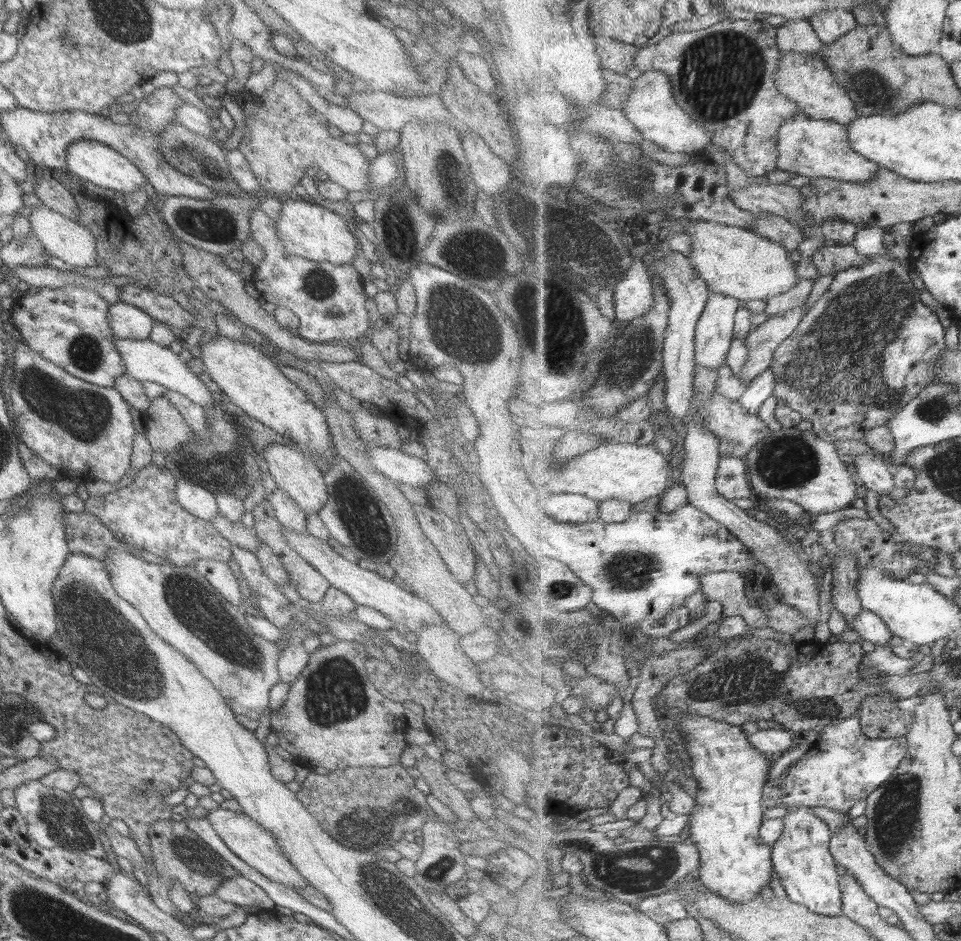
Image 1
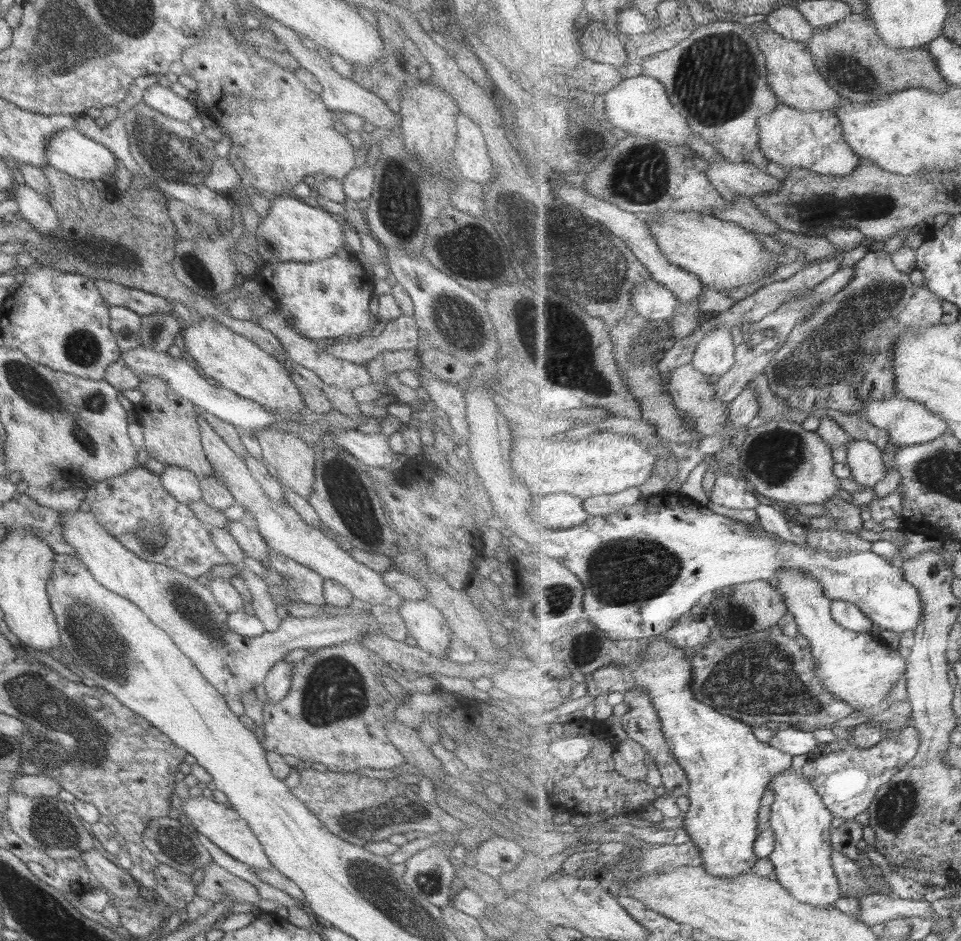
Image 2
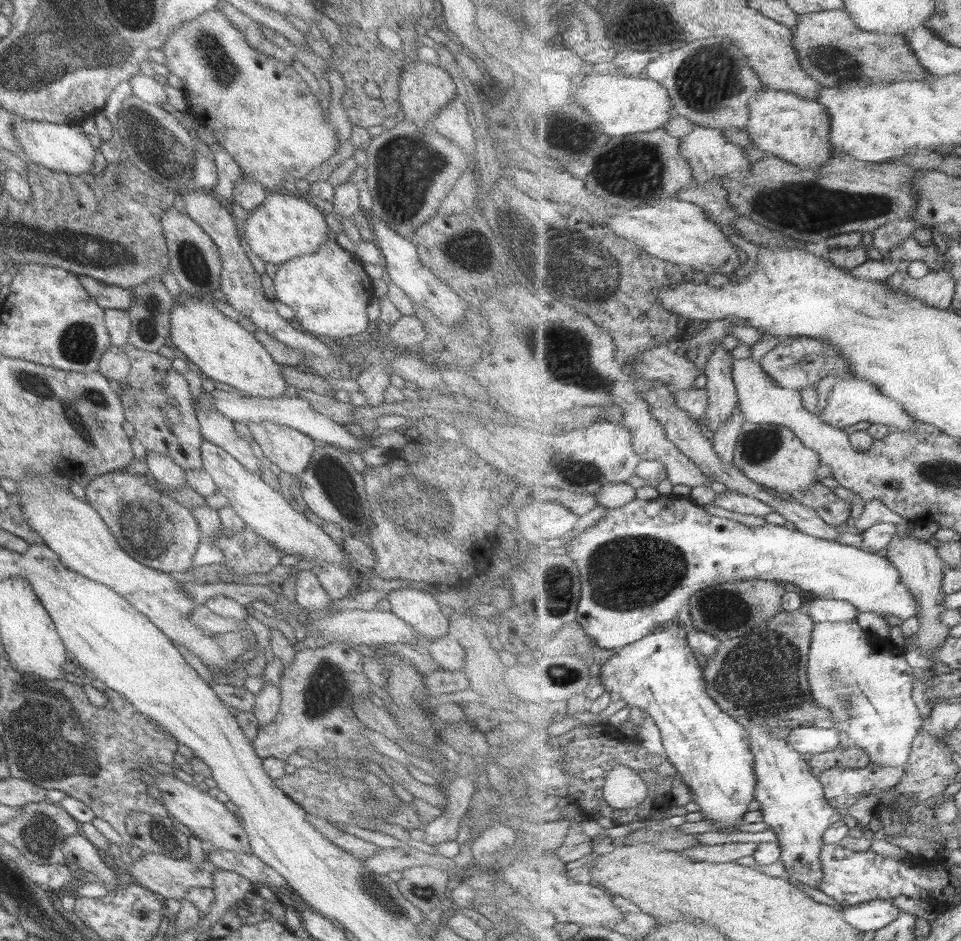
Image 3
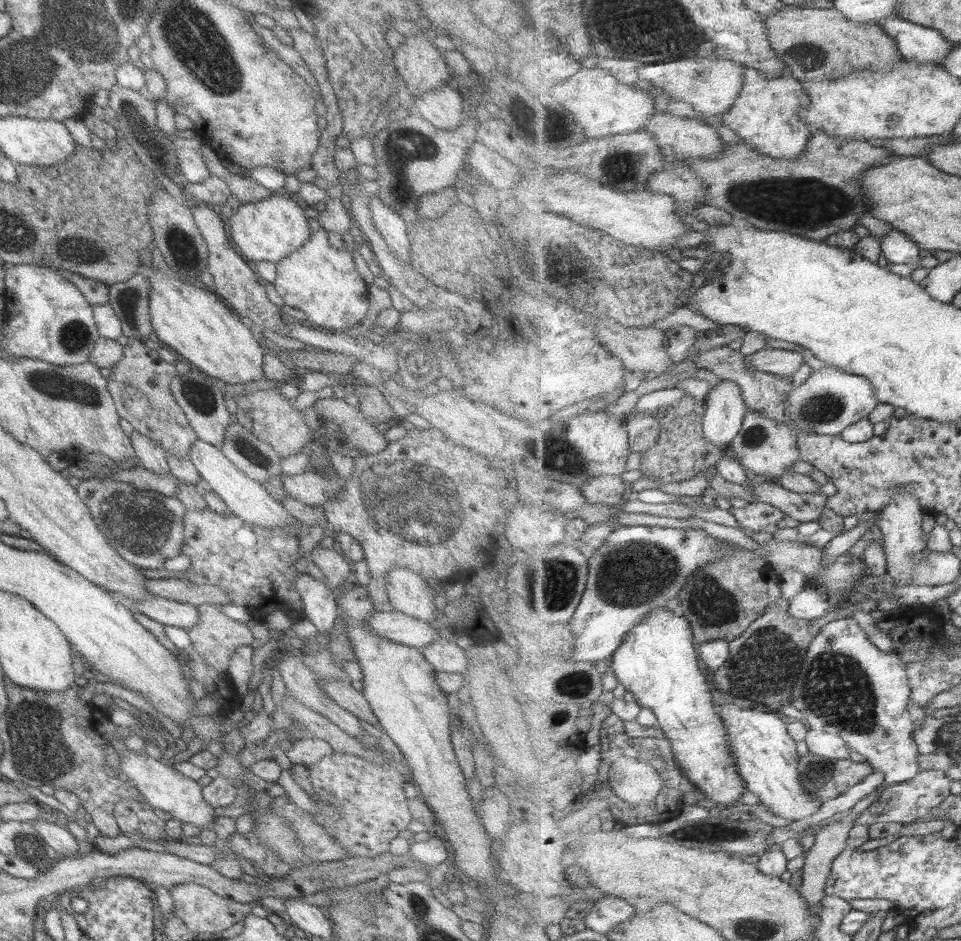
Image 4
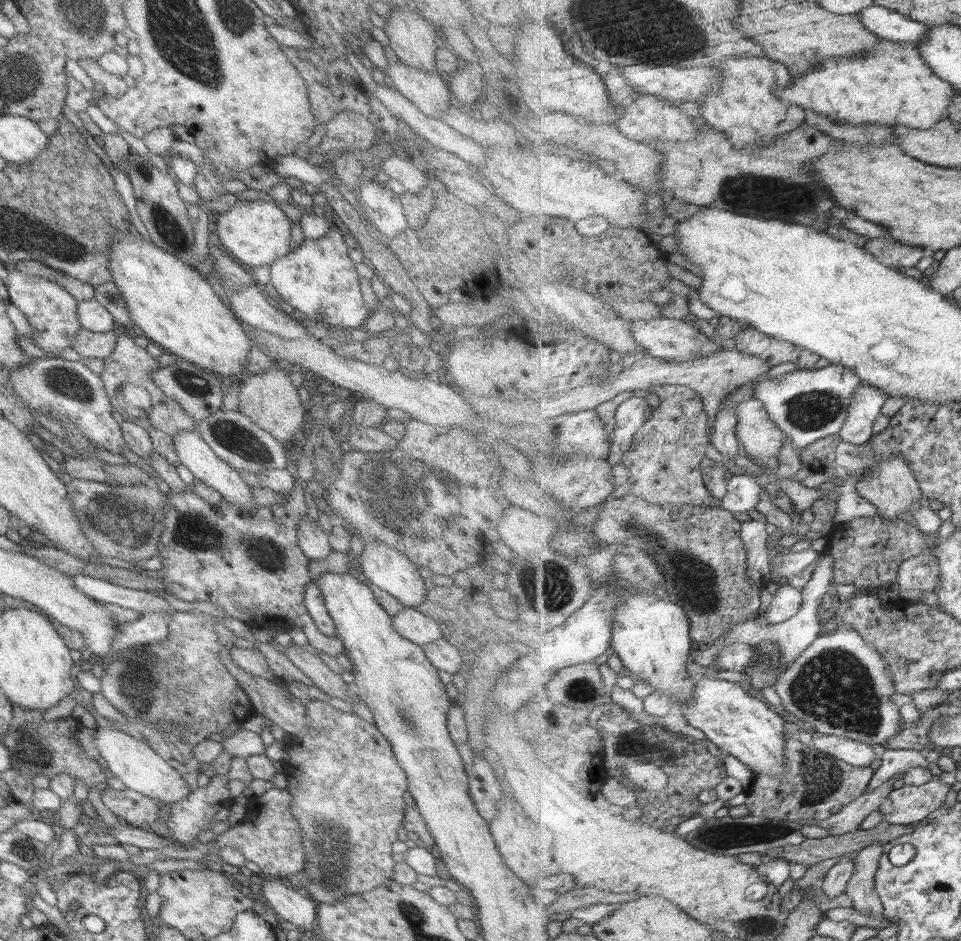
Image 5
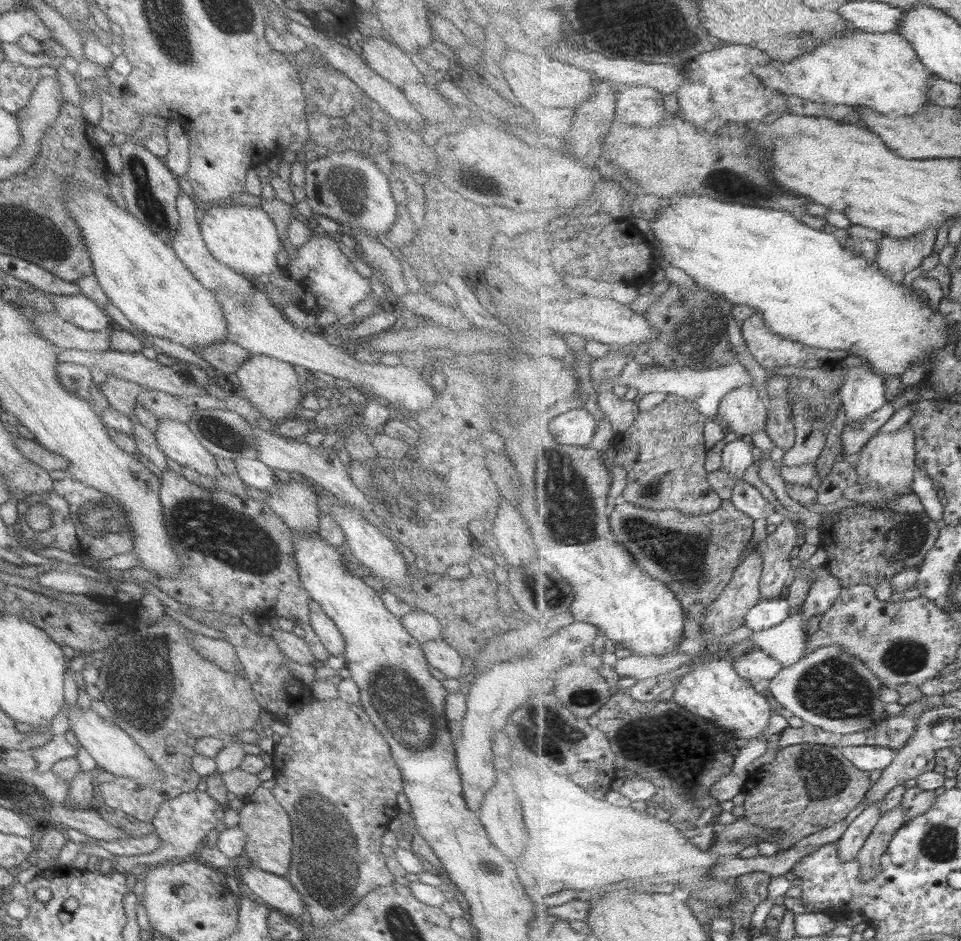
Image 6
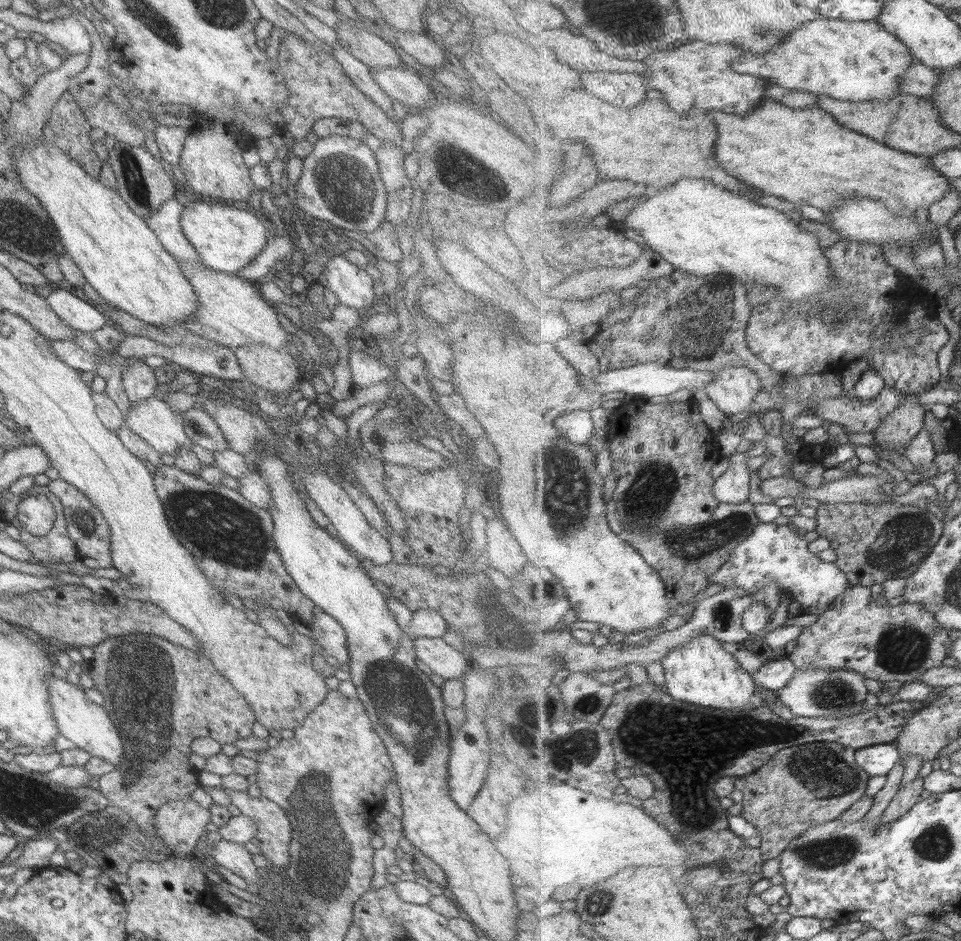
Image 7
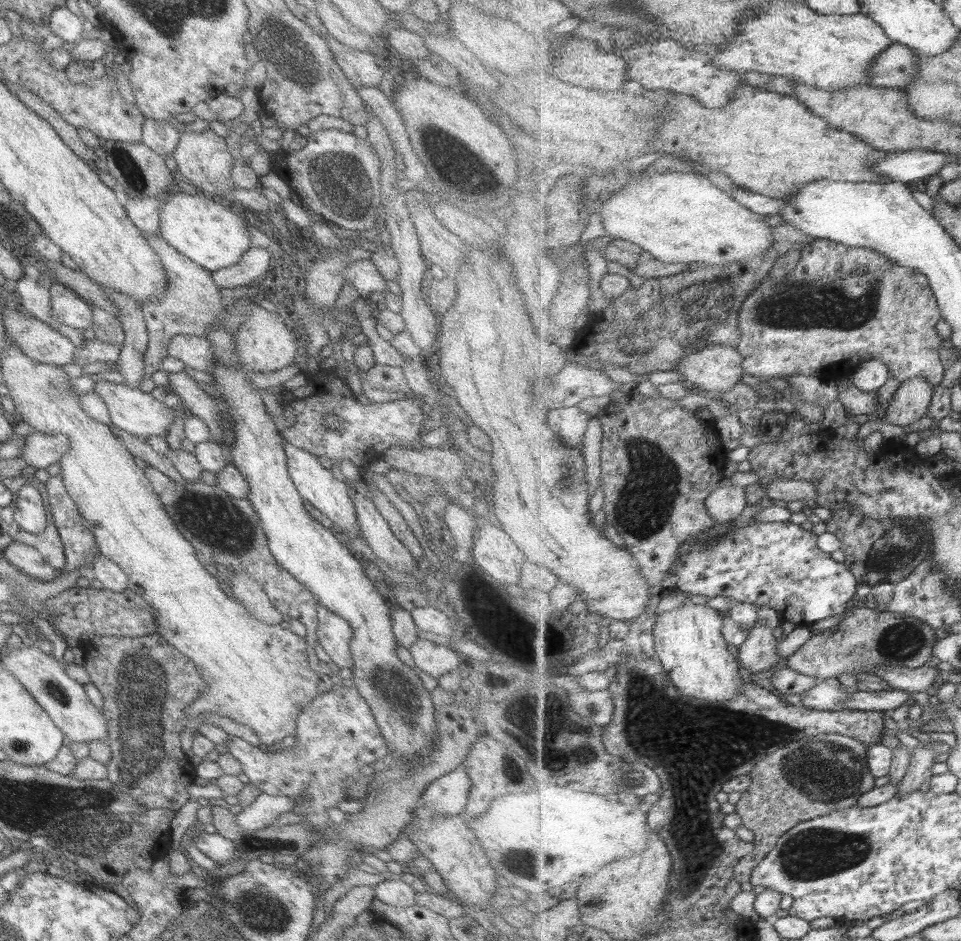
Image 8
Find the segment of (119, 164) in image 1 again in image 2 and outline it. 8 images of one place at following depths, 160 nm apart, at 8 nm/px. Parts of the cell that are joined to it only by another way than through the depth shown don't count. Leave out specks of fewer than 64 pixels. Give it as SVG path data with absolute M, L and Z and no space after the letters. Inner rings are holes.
M65 129L47 139L47 165L74 179L93 181L113 175L113 154L85 138L76 129Z

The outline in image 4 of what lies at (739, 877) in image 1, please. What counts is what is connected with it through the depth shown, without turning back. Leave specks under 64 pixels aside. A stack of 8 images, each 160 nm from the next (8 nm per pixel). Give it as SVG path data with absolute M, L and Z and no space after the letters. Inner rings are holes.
M663 607L651 611L641 624L635 626L631 634L625 637L624 644L613 654L612 670L617 681L633 694L634 700L639 702L642 708L652 710L657 715L658 727L670 740L675 752L675 761L679 763L685 776L705 794L705 798L724 806L740 803L741 796L748 788L735 764L735 756L730 747L732 738L718 708L713 703L707 676L701 667L699 668L697 642L689 620Z

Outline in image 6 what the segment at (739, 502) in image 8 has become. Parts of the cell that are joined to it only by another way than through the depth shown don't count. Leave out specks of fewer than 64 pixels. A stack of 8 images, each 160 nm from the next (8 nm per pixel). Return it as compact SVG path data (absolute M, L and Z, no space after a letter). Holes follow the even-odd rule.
M737 439L728 442L722 448L722 470L725 470L736 483L742 480L745 470L755 462L753 459L753 444L748 439Z

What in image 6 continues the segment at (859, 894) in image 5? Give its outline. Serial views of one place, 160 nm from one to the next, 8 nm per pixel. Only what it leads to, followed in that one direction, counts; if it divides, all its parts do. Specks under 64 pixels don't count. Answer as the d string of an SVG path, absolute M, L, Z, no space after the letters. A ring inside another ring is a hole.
M903 805L896 806L887 811L864 842L856 859L860 862L861 880L869 882L873 880L884 868L882 856L890 847L891 841L897 831L906 823L906 814Z

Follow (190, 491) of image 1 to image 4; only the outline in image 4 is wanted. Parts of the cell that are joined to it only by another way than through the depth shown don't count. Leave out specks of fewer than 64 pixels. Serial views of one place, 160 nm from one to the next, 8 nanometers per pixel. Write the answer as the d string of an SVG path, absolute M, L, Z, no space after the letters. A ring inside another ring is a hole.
M133 431L130 436L130 445L138 461L137 466L155 474L169 473L164 450L152 440Z

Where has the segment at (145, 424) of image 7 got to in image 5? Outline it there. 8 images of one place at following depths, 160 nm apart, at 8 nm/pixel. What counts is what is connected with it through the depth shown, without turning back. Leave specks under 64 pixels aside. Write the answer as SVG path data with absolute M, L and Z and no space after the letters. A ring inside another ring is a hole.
M180 430L171 438L180 465L191 472L194 479L205 484L205 486L209 486L209 489L215 490L225 503L229 503L237 509L255 508L255 504L251 500L249 486L241 480L235 470L232 470L223 460L217 458L217 455L205 444L205 441L195 430Z

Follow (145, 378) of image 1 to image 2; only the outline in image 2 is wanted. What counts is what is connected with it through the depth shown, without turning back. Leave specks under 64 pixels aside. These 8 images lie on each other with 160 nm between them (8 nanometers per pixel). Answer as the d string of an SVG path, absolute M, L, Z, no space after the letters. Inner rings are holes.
M139 344L120 353L120 359L133 371L133 374L146 374L162 380L175 394L189 401L199 411L203 410L210 416L216 416L219 420L232 424L237 432L255 432L278 420L274 414L270 414L256 402L233 394L231 390L209 385L207 380L199 375L197 368L188 364L185 358L171 357L166 352L151 350Z

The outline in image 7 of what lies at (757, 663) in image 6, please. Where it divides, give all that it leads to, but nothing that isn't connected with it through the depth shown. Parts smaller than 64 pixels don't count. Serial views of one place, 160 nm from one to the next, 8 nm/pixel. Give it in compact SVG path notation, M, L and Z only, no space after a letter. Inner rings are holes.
M786 654L763 662L752 675L757 685L776 694L787 686L787 683L796 675L797 669L796 664L789 658L789 654Z

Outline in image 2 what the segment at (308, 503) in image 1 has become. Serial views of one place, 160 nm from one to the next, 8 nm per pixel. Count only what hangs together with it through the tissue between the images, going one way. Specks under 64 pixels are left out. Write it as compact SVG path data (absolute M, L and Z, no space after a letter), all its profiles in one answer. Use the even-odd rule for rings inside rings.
M263 427L254 433L261 449L261 461L264 465L273 467L277 473L277 480L289 491L307 501L307 495L311 494L313 487L313 468L315 454L312 447L291 432L275 431L272 428Z

